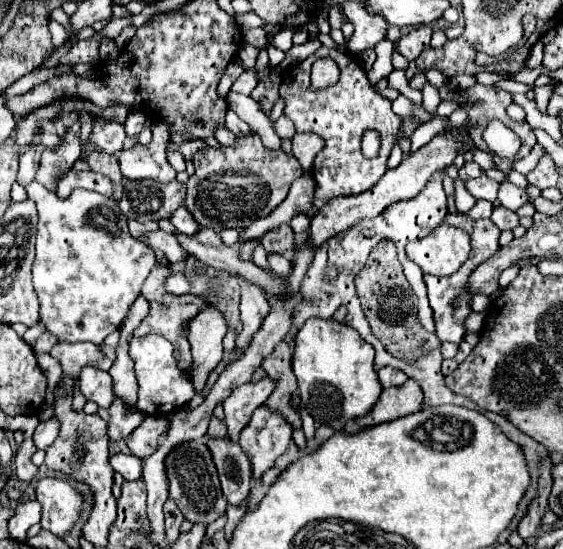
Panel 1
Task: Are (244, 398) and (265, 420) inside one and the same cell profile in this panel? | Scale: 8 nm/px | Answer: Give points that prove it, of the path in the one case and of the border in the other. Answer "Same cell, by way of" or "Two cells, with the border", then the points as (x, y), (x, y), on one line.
Two cells, with the border (238, 442), (243, 429), (248, 425), (248, 422), (251, 422), (255, 409), (264, 406)

